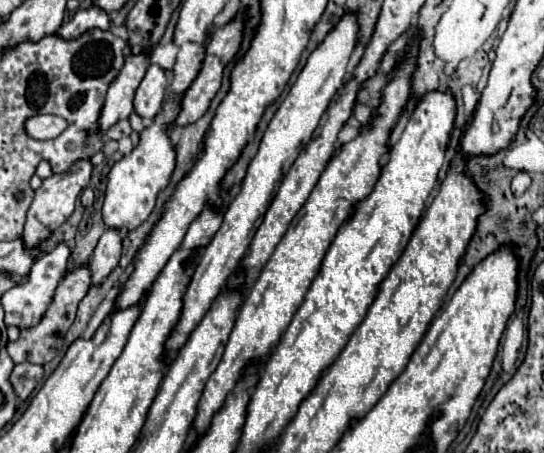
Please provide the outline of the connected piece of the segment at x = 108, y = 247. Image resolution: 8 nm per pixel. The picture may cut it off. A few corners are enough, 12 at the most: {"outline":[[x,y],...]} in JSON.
{"outline":[[108,228],[88,262],[92,286],[118,266],[122,236]]}

